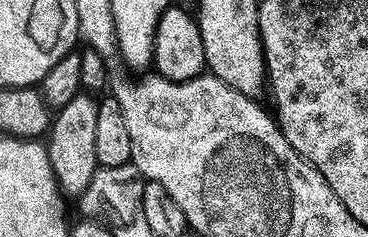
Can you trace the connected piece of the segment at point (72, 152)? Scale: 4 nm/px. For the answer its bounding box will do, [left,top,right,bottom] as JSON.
[46,94,99,198]

